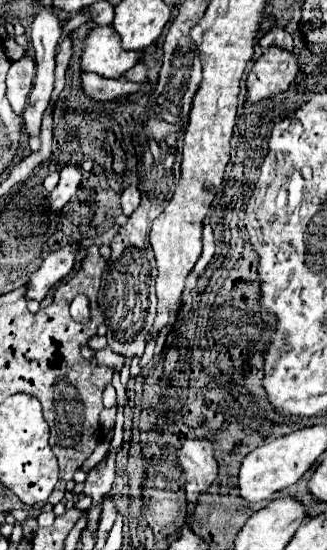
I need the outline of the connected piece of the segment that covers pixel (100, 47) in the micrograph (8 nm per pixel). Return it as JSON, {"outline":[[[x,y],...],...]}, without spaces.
{"outline":[[[101,25],[95,27],[85,41],[81,67],[83,71],[95,71],[101,77],[119,79],[135,67],[141,57],[141,51],[127,51],[121,47],[121,37],[111,25]]]}

